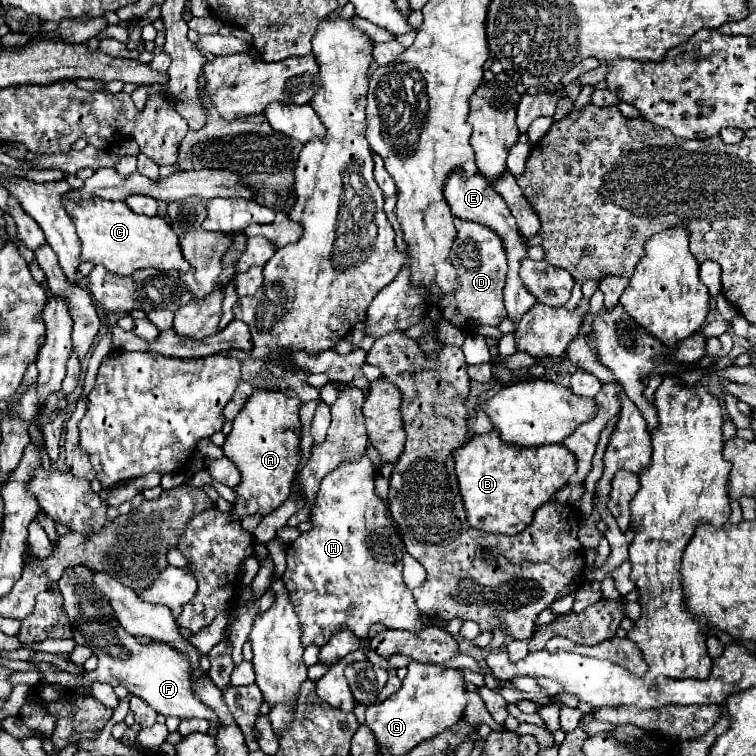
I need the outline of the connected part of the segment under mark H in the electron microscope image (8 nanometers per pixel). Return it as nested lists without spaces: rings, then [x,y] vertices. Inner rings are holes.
[[[366,455],[360,459],[348,459],[336,471],[326,475],[322,479],[316,503],[312,505],[312,529],[288,545],[288,567],[282,575],[282,581],[298,615],[304,647],[310,643],[322,647],[334,633],[342,629],[348,629],[358,639],[366,639],[374,625],[384,625],[386,629],[406,629],[412,633],[428,627],[420,617],[412,591],[402,579],[402,537],[386,511],[386,501],[374,493],[374,477],[376,465]]]

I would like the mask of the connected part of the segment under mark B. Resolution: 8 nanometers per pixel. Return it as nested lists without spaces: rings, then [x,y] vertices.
[[[492,429],[484,435],[474,435],[468,443],[454,451],[456,477],[468,525],[486,533],[516,535],[532,523],[534,511],[548,503],[576,471],[576,461],[568,449],[558,445],[540,447],[508,447]]]

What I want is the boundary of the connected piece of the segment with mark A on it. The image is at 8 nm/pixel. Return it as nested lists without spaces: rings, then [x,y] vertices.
[[[254,389],[254,393],[248,397],[244,403],[242,411],[236,415],[232,423],[232,431],[226,435],[224,443],[224,455],[240,469],[242,481],[236,487],[236,501],[234,501],[234,519],[242,519],[252,513],[268,515],[274,509],[278,509],[284,501],[290,499],[290,489],[292,481],[298,469],[298,463],[302,461],[302,451],[300,451],[300,441],[302,441],[302,421],[300,421],[300,399],[298,397],[288,397],[282,391],[270,391],[270,389]]]

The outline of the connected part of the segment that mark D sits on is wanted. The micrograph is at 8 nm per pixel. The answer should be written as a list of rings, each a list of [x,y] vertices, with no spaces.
[[[454,217],[454,225],[458,233],[450,249],[450,261],[456,269],[460,287],[452,293],[444,293],[436,297],[434,305],[440,309],[446,321],[460,327],[462,331],[474,331],[474,327],[478,325],[498,327],[498,323],[506,319],[502,289],[504,289],[504,273],[508,271],[508,265],[506,265],[506,251],[502,239],[496,235],[496,231],[492,231],[482,223]]]

